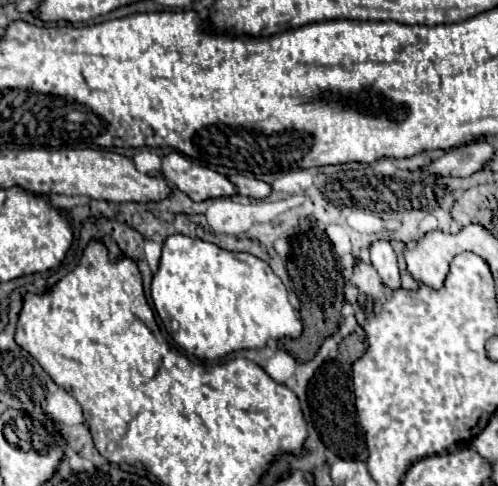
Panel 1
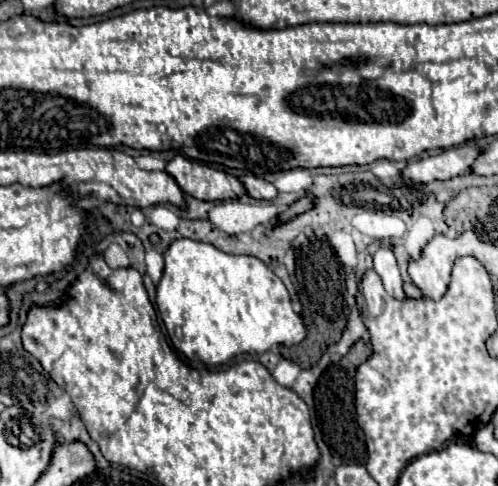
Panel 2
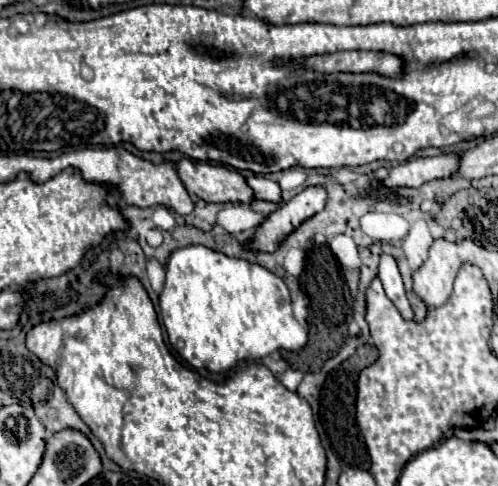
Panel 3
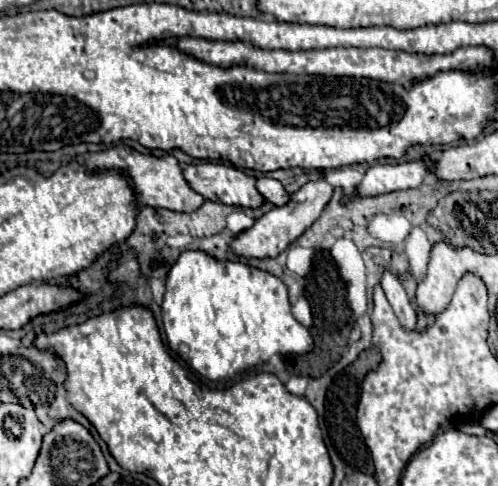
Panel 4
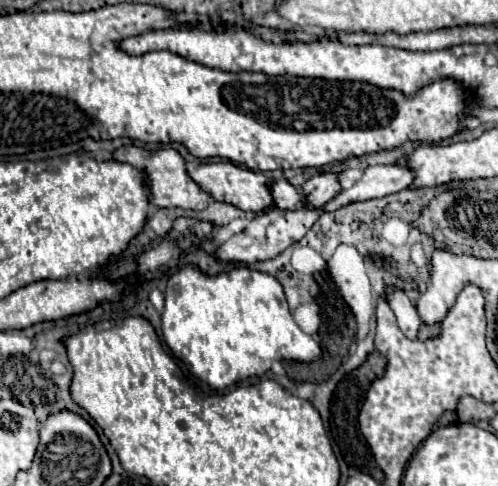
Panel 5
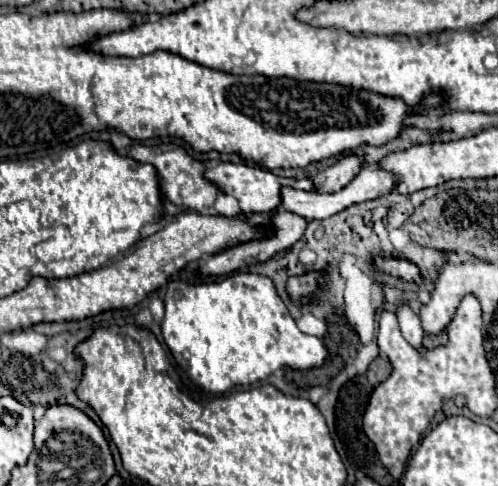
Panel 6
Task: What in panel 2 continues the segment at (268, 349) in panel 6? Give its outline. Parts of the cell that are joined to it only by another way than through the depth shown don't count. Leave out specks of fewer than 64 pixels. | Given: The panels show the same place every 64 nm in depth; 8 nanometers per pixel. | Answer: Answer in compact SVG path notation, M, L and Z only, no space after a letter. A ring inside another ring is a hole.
M188 238L176 240L164 252L164 274L156 288L156 304L164 320L166 332L178 352L192 362L206 366L228 364L240 354L264 354L276 344L294 346L306 338L302 318L292 310L290 296L282 280L254 256L232 256L212 244L194 242Z

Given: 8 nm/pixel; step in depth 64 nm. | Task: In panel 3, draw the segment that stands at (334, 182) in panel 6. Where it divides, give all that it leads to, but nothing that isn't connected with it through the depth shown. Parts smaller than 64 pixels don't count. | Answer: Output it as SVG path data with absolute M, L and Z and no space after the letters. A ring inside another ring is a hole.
M324 186L304 188L290 202L270 212L256 228L254 238L250 242L244 242L244 246L254 252L276 252L284 244L288 234L292 234L304 220L312 218L324 208L326 198L328 194Z

